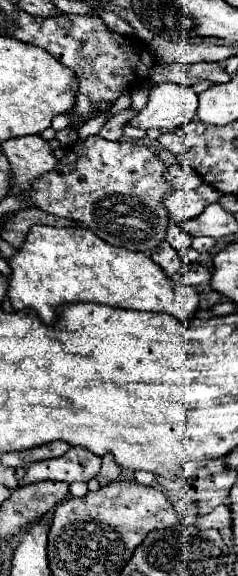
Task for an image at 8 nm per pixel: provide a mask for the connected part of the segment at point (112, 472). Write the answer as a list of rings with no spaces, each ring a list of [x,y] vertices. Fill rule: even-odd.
[[[112,454],[104,456],[104,458],[102,458],[102,470],[100,470],[100,474],[96,476],[98,482],[100,482],[100,486],[106,486],[106,484],[110,484],[110,482],[116,482],[118,476],[120,476],[120,466],[116,466]]]

